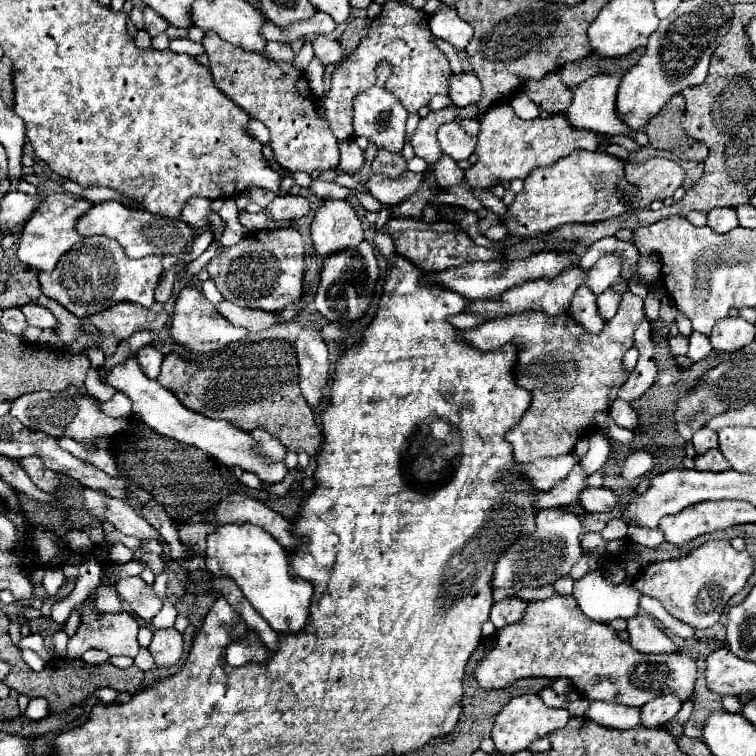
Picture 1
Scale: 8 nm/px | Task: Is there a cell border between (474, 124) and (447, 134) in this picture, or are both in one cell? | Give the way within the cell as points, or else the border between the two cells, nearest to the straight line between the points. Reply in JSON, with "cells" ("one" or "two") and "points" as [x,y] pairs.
{"cells":"two","points":[[455,120],[455,122],[468,135],[471,135],[472,137],[477,137]]}

